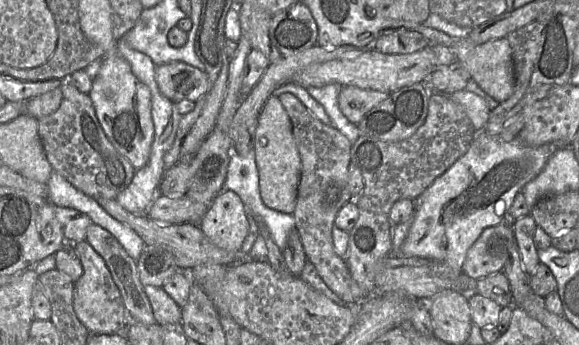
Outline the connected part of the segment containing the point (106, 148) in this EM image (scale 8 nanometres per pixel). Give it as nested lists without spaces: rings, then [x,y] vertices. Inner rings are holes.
[[[69,81],[61,84],[63,94],[59,108],[38,120],[38,135],[44,148],[46,158],[52,168],[64,177],[76,189],[93,199],[113,199],[131,183],[135,169],[130,162],[113,147],[106,137],[95,113],[89,95],[80,92]]]

